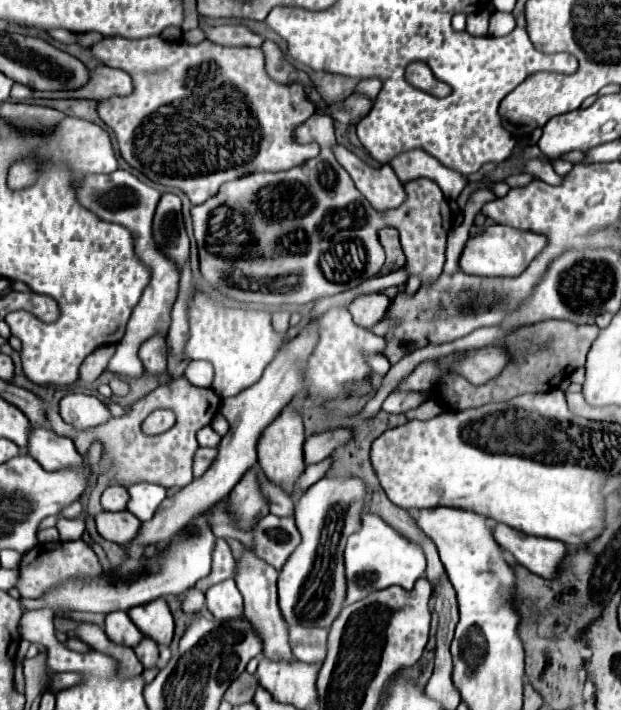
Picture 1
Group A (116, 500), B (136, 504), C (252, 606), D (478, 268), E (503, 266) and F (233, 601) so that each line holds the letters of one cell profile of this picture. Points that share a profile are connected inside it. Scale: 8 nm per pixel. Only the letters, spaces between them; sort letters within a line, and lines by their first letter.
A
B
C
D E
F

